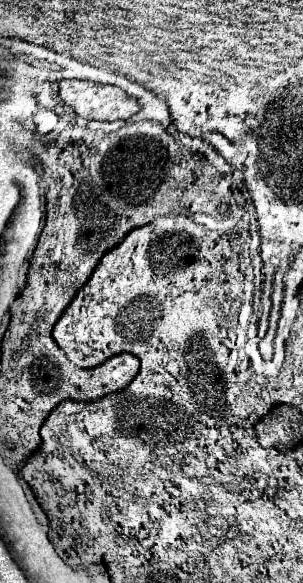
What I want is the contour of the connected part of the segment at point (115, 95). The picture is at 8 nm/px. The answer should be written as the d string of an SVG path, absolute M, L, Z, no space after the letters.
M61 80L59 96L85 120L127 120L139 112L137 100L117 86L103 86L85 80Z

